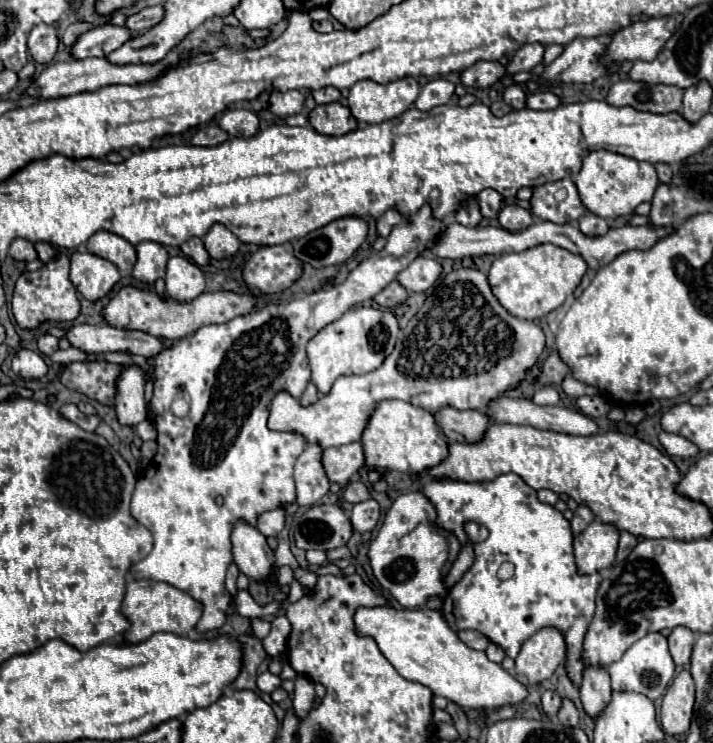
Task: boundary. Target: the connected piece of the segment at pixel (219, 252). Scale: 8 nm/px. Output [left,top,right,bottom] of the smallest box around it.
[205,223,239,259]

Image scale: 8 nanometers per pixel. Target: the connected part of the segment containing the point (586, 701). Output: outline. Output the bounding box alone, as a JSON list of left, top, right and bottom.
[581,667,611,717]

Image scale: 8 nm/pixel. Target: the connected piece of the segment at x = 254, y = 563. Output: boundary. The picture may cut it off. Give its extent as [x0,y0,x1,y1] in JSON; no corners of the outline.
[231,521,275,581]

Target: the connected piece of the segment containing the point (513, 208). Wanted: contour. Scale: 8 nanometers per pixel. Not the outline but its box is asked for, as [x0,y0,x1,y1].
[499,205,533,231]

